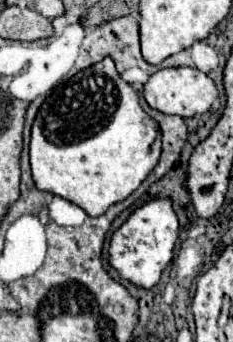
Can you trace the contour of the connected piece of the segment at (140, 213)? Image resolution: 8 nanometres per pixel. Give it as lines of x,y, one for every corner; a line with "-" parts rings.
151,198
139,206
123,224
115,230
109,240
109,264
125,278
127,282
151,290
159,284
163,270
175,258
175,242
179,238
179,220
173,210
173,200

